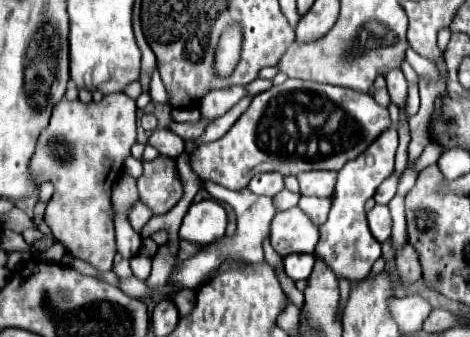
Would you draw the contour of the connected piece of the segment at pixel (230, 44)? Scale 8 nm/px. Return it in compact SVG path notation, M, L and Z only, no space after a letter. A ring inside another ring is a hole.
M228 29L224 37L220 39L218 51L216 51L216 69L218 75L228 75L236 67L240 58L242 34L238 29Z

